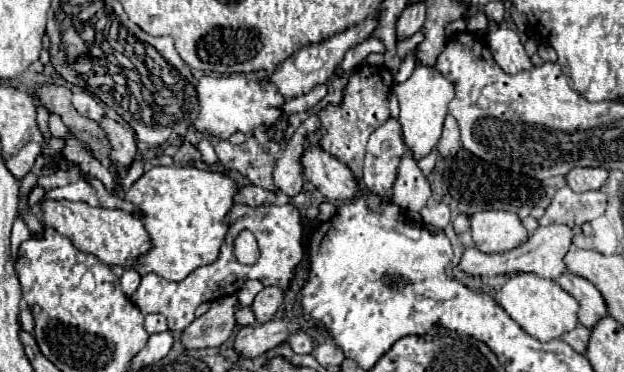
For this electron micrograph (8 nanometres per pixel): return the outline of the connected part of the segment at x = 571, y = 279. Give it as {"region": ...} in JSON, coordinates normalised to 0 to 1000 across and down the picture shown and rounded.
{"region":[[[904,731],[904,742],[897,742],[897,753],[891,753],[913,796],[920,796],[929,812],[929,839],[926,839],[926,860],[933,876],[939,882],[952,882],[968,849],[974,849],[974,823],[971,806],[965,801],[962,780],[942,758],[939,747],[929,747],[923,737]]]}

